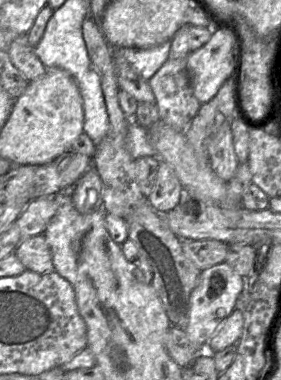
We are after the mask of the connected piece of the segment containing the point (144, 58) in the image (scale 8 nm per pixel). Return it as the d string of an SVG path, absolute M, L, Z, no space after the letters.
M171 41L148 48L112 48L113 59L124 57L128 64L142 78L149 80L169 59Z

